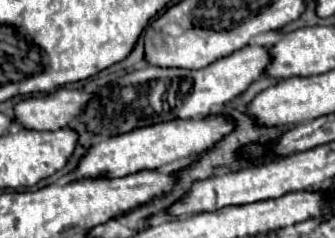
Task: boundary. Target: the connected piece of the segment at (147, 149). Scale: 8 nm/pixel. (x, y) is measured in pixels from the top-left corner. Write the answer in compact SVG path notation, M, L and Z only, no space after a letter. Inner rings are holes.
M220 115L204 117L204 119L176 119L170 123L158 123L152 127L142 127L134 129L124 135L110 137L106 141L94 143L80 159L72 175L76 179L98 179L98 177L126 177L144 169L160 169L164 165L182 161L192 157L194 153L204 153L208 151L216 141L220 141L224 135L232 131L232 121Z

